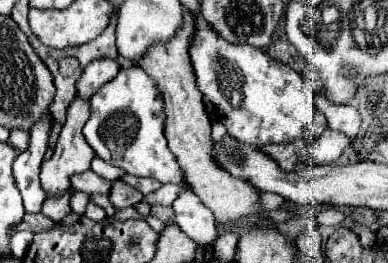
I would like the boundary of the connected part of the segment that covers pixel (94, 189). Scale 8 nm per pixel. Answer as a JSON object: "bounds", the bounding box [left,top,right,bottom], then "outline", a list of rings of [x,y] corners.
{"bounds":[70,170,112,194],"outline":[[[92,170],[76,174],[70,180],[72,180],[72,188],[84,194],[110,194],[110,188],[112,188],[112,182],[100,178]]]}

